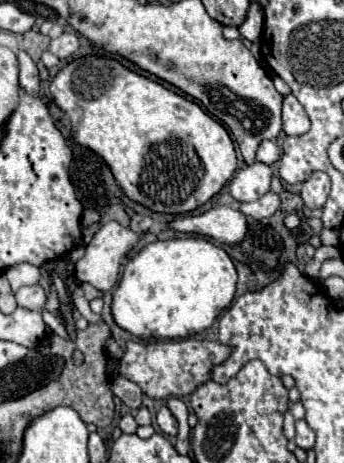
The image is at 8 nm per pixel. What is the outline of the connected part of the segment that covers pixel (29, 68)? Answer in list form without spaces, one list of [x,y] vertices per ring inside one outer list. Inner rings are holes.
[[[17,51],[17,59],[19,59],[19,83],[21,83],[21,87],[27,93],[37,95],[39,93],[39,71],[37,71],[33,59],[25,51]]]

